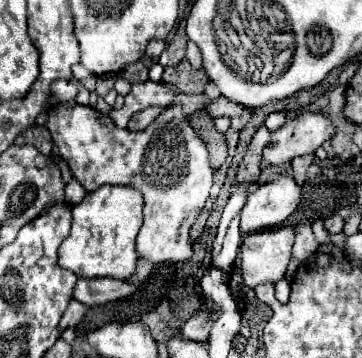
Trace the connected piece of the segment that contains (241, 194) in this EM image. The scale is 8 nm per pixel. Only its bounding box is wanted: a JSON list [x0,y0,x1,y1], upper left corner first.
[214,183,249,245]

